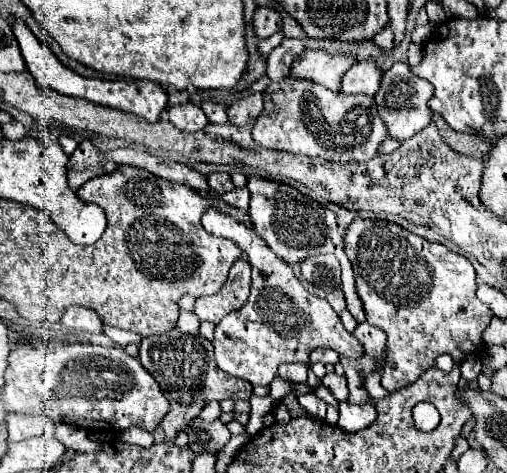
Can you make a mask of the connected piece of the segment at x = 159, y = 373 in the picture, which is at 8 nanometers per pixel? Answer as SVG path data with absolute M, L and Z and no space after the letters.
M177 331L145 337L139 345L141 365L153 375L153 379L159 383L163 395L167 395L167 401L171 405L171 411L161 421L167 441L173 441L175 435L189 425L189 401L209 403L209 401L223 401L223 399L239 401L251 397L251 385L243 379L223 373L215 365L215 359L207 357L209 349L213 349L211 341L199 335L183 335Z

